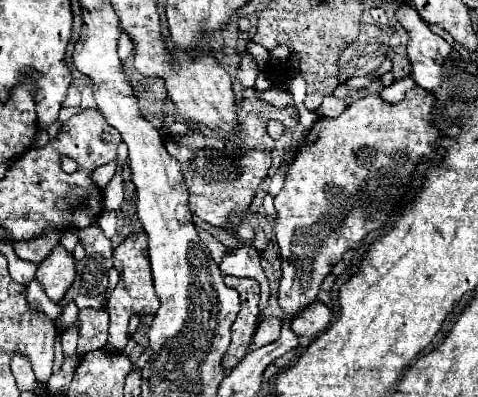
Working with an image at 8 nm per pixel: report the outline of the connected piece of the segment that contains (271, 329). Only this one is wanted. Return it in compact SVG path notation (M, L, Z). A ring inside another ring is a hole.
M264 317L258 323L258 329L254 333L254 345L256 347L264 347L268 343L274 343L280 337L280 329L282 329L282 319L280 317Z

